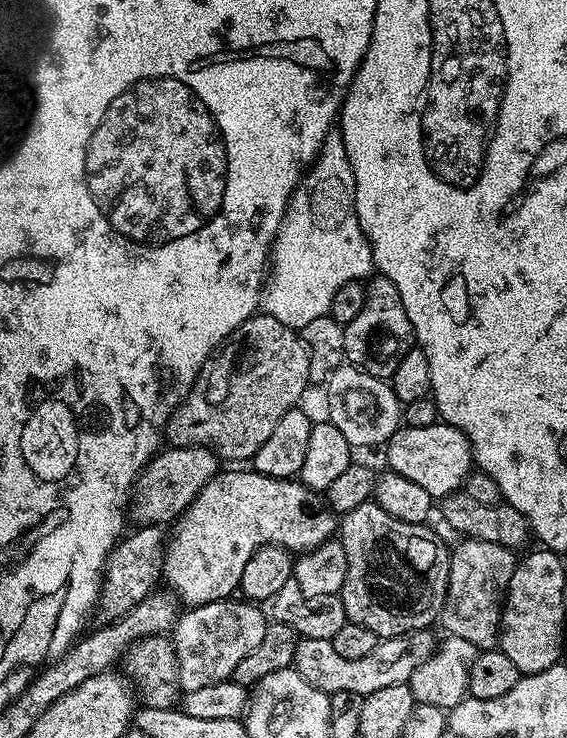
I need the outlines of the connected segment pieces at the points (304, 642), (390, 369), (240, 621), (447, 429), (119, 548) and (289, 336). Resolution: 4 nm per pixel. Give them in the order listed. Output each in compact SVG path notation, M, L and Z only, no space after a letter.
M425 630L410 632L407 636L389 636L377 642L374 650L370 650L370 654L366 654L362 658L341 658L334 651L331 640L301 639L296 645L294 667L298 674L302 674L302 678L306 678L306 682L310 682L310 686L314 686L318 690L329 694L338 690L350 690L354 694L365 697L374 694L374 690L382 690L385 686L407 684L408 679L414 674L414 670L418 666L422 666L422 662L426 662L426 658L430 658L430 654L436 651L438 636L435 636L434 633L435 631Z
M376 274L367 281L364 290L362 311L349 324L344 325L344 359L349 365L369 372L380 380L391 381L394 370L398 370L398 362L414 347L414 333L410 318L406 318L406 306L402 306L402 298L390 282L390 278Z
M240 598L215 600L189 607L170 633L176 647L176 674L184 692L202 690L202 686L231 680L234 668L242 658L262 645L270 620L265 609Z
M438 422L434 426L401 426L388 439L387 467L393 472L402 474L402 478L410 478L417 486L422 486L426 494L434 498L443 498L451 492L459 492L464 487L468 473L473 471L472 447L463 432L454 426Z
M140 526L135 530L137 532L129 531L121 539L104 566L104 579L100 582L98 601L98 616L100 612L101 621L118 620L130 610L134 610L134 606L138 606L138 602L146 599L157 587L164 571L165 529L160 526Z
M257 314L242 322L238 330L216 349L211 360L198 374L195 384L183 404L176 409L164 425L164 436L169 445L178 448L208 448L221 461L251 461L252 456L274 434L274 426L282 422L282 416L301 403L304 391L310 388L310 358L308 346L301 333L278 318Z

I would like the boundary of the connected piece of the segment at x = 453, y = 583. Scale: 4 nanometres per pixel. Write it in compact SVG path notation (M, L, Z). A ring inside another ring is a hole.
M464 538L459 543L457 548L451 549L448 561L448 593L442 613L443 631L458 638L466 638L466 642L470 642L478 650L492 650L497 647L500 639L500 614L504 611L504 596L508 592L518 556L513 549L498 546L494 542Z

